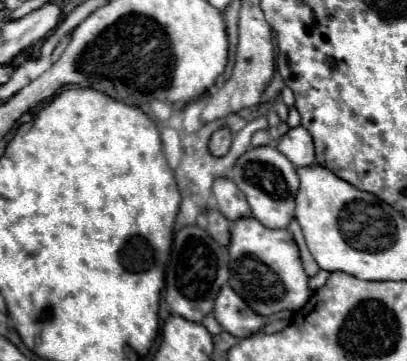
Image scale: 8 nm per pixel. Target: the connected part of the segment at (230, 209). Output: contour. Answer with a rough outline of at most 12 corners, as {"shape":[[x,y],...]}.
{"shape":[[220,177],[212,191],[230,221],[250,217],[246,197],[232,179]]}

